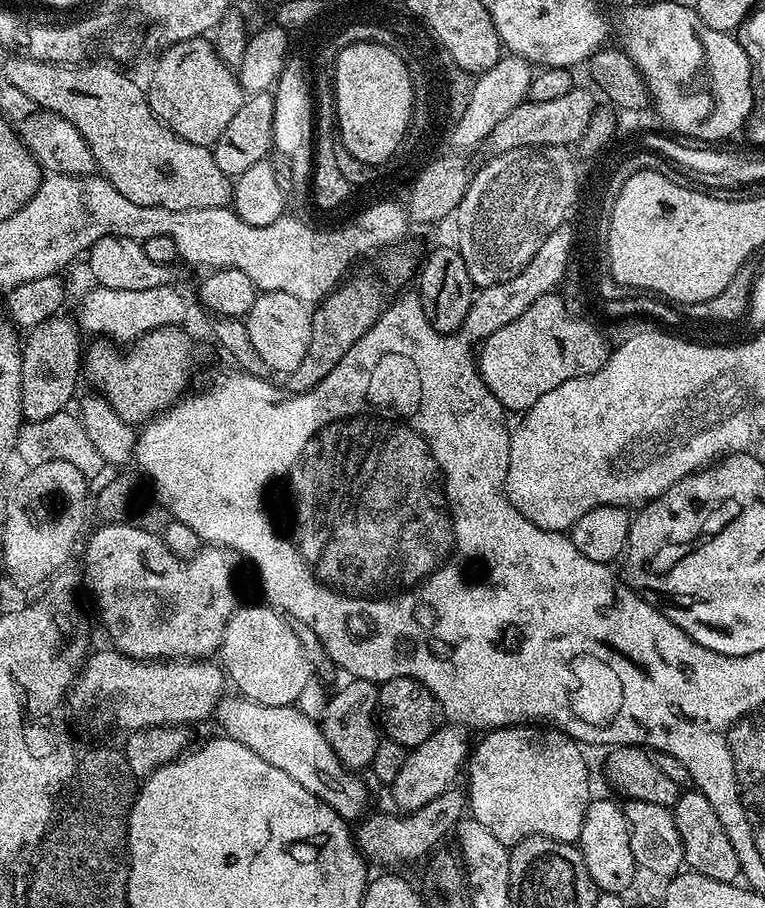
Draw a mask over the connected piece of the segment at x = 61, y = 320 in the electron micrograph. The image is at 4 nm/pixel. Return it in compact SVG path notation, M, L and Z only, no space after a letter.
M67 315L52 316L27 333L22 344L24 361L22 362L22 417L25 421L42 422L54 414L65 411L76 392L76 379L82 376L81 329L75 319L67 320Z

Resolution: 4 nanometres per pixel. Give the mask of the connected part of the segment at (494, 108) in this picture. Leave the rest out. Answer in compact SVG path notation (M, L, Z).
M515 54L501 55L500 61L490 70L479 73L475 77L473 93L466 103L465 113L458 119L456 124L451 125L453 149L472 148L475 144L480 145L487 139L490 130L510 114L518 105L528 100L530 82L534 75L533 65L527 60Z

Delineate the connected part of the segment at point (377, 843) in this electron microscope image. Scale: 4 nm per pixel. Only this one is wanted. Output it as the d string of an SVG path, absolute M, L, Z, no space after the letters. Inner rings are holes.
M453 786L446 789L438 798L434 798L434 802L428 802L426 806L407 814L397 814L392 811L393 813L376 812L373 816L365 815L354 828L356 847L359 848L360 855L365 861L372 866L402 864L406 860L423 861L437 847L435 844L447 832L449 835L456 825L465 819L468 807L467 791L463 787Z

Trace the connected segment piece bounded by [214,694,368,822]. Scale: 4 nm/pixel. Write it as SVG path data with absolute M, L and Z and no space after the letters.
M239 695L223 697L214 713L214 720L223 732L223 735L230 737L234 741L247 746L258 757L265 759L270 765L278 770L283 770L289 774L294 782L305 787L315 797L318 797L324 804L328 804L345 820L352 822L359 819L366 811L368 794L365 786L351 774L351 771L345 767L336 754L333 746L325 737L323 729L317 724L317 721L307 718L301 711L293 705L286 707L262 706L261 703L255 703Z

